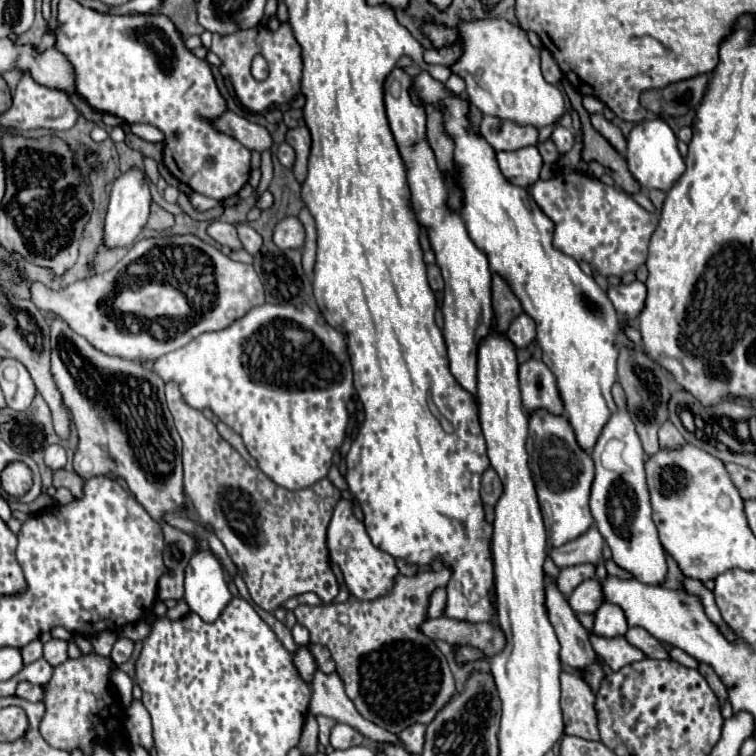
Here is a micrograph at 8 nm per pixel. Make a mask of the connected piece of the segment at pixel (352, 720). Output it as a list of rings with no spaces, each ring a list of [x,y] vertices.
[[[317,669],[311,679],[311,691],[313,691],[311,703],[309,703],[311,715],[325,715],[325,717],[337,719],[339,723],[347,723],[355,727],[369,741],[389,741],[389,743],[399,741],[397,735],[387,733],[385,729],[379,729],[379,725],[361,717],[353,701],[345,695],[343,681],[337,673],[325,675]]]

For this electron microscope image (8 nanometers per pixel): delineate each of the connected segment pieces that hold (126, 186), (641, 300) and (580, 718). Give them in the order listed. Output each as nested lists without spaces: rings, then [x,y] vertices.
[[[137,169],[123,173],[113,183],[113,189],[111,189],[111,199],[109,199],[109,207],[107,207],[107,215],[105,215],[105,227],[103,227],[105,247],[107,249],[131,247],[147,223],[149,205],[151,205],[151,193],[149,193],[149,185],[145,183],[143,173],[139,173]]]
[[[633,281],[629,285],[619,285],[619,287],[609,287],[607,291],[611,303],[615,305],[617,313],[623,317],[629,317],[631,321],[635,321],[643,307],[645,307],[645,299],[647,299],[647,287],[641,281]]]
[[[561,673],[561,709],[565,721],[565,735],[577,735],[597,741],[597,713],[591,709],[595,695],[585,679],[577,673]]]

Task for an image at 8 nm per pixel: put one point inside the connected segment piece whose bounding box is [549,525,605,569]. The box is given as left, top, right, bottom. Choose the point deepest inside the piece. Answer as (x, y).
(588, 548)

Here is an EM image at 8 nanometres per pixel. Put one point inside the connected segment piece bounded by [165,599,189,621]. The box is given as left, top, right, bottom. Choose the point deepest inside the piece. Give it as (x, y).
(181, 609)

